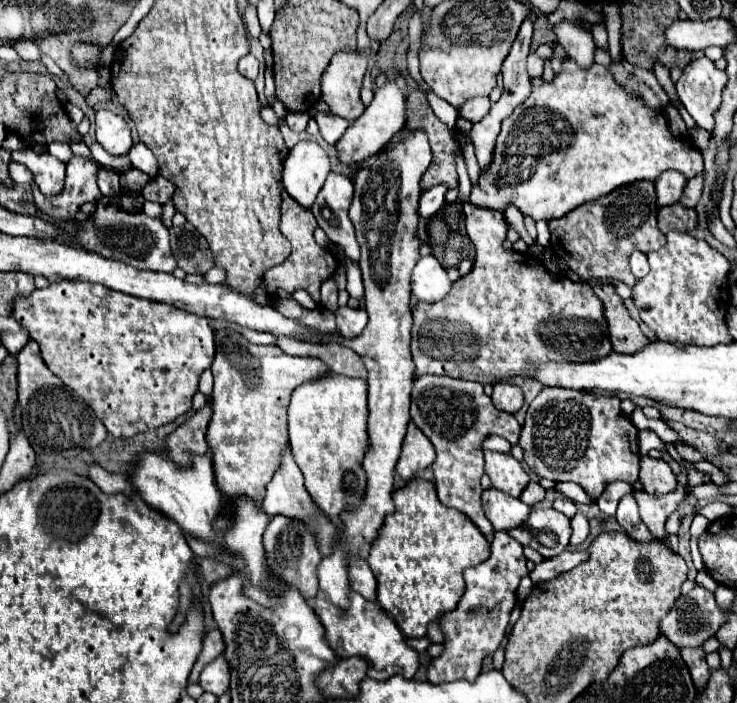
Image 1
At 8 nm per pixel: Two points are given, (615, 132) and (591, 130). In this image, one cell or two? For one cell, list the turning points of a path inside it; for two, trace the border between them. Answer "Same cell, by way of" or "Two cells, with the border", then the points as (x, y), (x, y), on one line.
Same cell, by way of (604, 121)

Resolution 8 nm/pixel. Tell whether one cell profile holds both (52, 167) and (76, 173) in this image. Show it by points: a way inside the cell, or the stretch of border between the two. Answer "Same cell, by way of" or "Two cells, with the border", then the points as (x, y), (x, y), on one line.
Two cells, with the border (35, 181), (35, 183), (39, 186), (39, 191), (41, 191), (43, 195), (46, 195), (47, 197), (60, 195), (63, 192), (66, 179), (66, 164)

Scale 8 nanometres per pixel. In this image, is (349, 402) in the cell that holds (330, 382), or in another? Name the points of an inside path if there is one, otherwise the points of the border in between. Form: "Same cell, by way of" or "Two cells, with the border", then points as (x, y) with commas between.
Same cell, by way of (345, 393)

